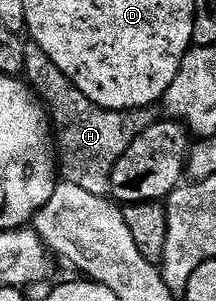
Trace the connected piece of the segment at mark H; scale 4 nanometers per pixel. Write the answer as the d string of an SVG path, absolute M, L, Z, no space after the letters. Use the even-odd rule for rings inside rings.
M33 43L26 46L24 77L46 106L54 134L61 180L89 191L92 195L110 197L112 171L116 163L120 163L120 155L124 155L124 151L132 147L132 139L136 139L136 135L154 124L155 110L105 109L92 103L92 99L88 99L88 95L84 95L84 91L73 85L64 71L60 71L60 67L56 67L56 63L52 63L52 59L44 55L41 47Z

